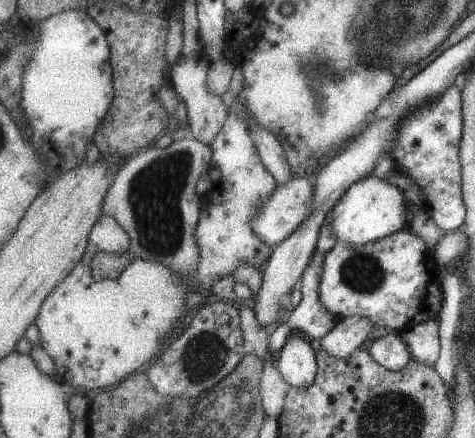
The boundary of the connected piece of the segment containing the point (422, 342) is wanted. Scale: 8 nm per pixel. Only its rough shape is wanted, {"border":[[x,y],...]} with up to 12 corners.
{"border":[[441,322],[402,331],[413,356],[435,365],[441,358]]}

